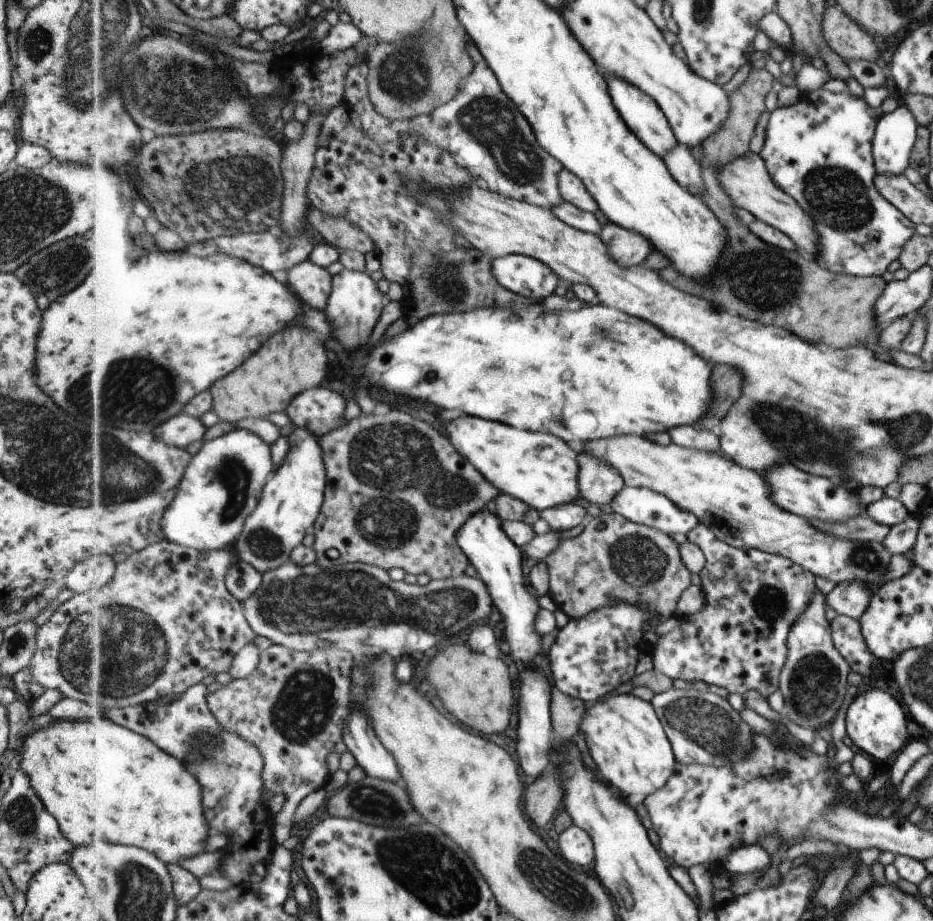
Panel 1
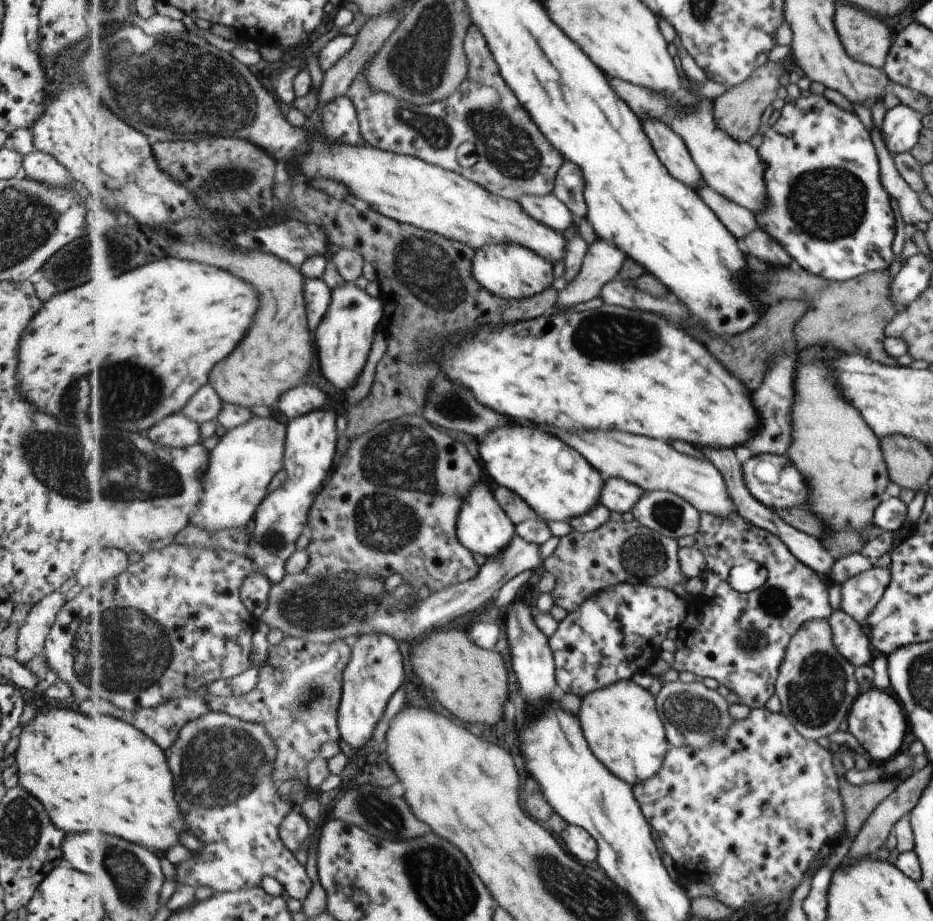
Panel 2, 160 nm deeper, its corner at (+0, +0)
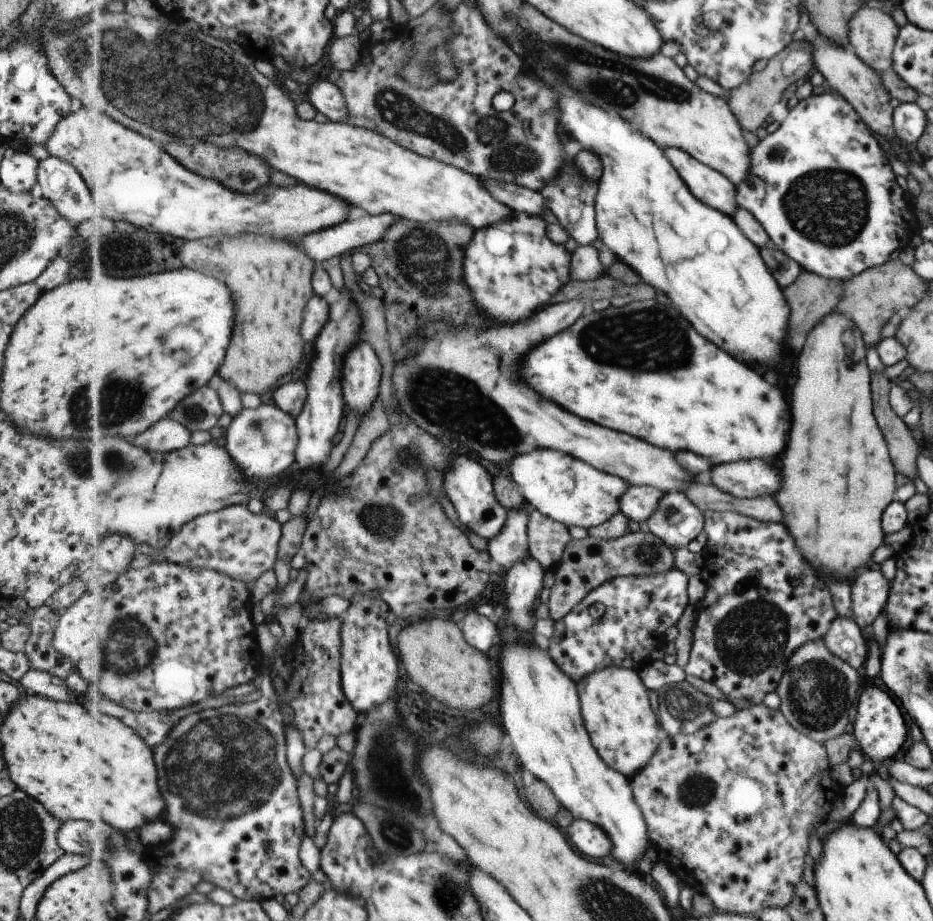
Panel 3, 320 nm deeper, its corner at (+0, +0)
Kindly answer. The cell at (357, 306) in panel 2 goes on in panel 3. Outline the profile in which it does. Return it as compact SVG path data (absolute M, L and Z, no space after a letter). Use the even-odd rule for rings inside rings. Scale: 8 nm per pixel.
M360 339L358 345L351 349L351 352L348 352L348 355L344 358L342 385L347 409L352 409L362 415L361 419L369 414L373 404L377 402L381 378L383 378L383 368L381 368L379 356L371 348L371 344Z

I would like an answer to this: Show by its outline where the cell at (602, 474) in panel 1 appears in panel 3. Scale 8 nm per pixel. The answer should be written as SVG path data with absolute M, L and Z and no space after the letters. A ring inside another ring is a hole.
M631 487L621 499L621 510L630 520L647 523L667 493L655 487Z

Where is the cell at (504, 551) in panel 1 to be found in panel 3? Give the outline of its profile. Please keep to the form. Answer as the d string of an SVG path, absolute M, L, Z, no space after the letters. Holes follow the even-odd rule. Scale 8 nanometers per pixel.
M459 453L459 460L455 459L454 466L443 476L443 489L454 505L459 522L464 524L476 535L485 538L489 542L489 540L494 539L503 530L503 527L506 526L509 511L499 502L494 489L494 477L479 462L473 462L471 458L461 456L461 453Z

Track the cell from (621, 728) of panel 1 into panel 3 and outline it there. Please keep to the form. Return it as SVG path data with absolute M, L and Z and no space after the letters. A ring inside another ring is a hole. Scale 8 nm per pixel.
M607 667L602 671L595 671L595 676L587 675L579 682L579 694L583 702L583 718L587 720L587 730L591 734L591 740L595 740L595 748L599 748L599 754L611 768L623 773L626 777L633 779L639 771L649 766L650 760L654 758L663 738L667 736L661 726L661 720L655 716L649 700L649 690L641 682L638 672L633 669L618 667Z

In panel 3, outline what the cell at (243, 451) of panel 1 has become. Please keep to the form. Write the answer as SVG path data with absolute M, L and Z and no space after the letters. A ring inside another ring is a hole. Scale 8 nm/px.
M270 400L256 409L244 408L232 419L225 436L227 450L252 483L262 483L289 472L297 460L300 438L296 418Z

